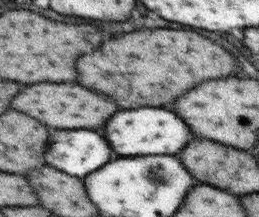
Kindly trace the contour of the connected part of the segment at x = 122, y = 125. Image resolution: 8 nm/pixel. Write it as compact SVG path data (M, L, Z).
M137 108L115 112L107 124L103 124L101 136L107 136L107 144L119 156L147 156L147 154L175 154L185 146L189 138L187 126L171 112L161 108Z

